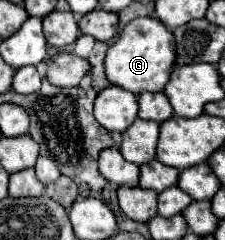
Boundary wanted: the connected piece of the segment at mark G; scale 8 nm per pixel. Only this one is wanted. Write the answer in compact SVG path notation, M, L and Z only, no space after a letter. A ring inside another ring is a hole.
M151 16L135 18L125 26L117 42L107 50L105 74L111 84L121 86L137 96L141 92L163 92L165 84L169 82L173 62L175 62L175 50L173 50L171 30L157 18ZM135 86L147 86L147 88L135 88Z

